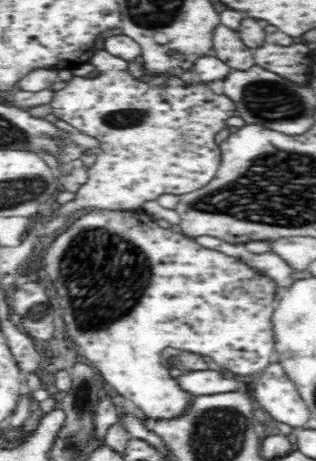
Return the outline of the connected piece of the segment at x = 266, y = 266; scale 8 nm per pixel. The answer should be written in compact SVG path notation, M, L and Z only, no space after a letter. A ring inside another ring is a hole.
M195 237L194 241L198 241L200 245L204 245L206 249L216 249L216 251L222 251L230 257L238 257L240 261L244 261L246 265L252 265L252 269L258 269L262 273L268 275L275 280L278 287L292 287L294 282L294 273L298 273L298 269L292 268L286 261L282 261L278 255L274 253L260 253L260 255L254 255L250 253L244 245L232 245L232 243L226 243L222 239L216 239L216 237Z

